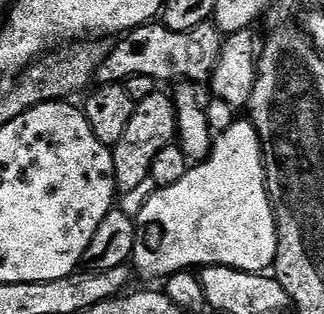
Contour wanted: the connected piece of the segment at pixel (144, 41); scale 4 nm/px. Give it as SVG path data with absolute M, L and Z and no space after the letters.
M161 22L143 24L131 29L120 39L123 41L116 48L114 45L108 51L95 80L99 84L123 84L137 74L145 74L145 78L153 78L156 82L207 82L223 52L224 39L224 33L211 22L197 26L191 32L169 30Z

